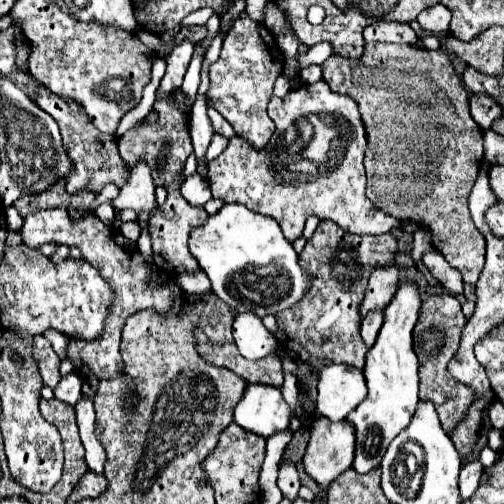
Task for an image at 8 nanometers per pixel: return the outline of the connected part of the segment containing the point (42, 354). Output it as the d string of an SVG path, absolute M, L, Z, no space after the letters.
M43 336L35 338L33 350L35 350L33 356L37 356L37 362L39 362L39 372L43 376L43 382L49 388L55 388L59 384L59 380L61 380L61 374L59 374L59 362L61 360L57 358L51 344Z

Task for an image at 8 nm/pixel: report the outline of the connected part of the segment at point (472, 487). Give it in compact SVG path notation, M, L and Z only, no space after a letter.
M477 460L463 464L463 468L461 468L461 476L459 476L459 488L461 488L462 502L470 498L471 494L477 490L481 470L483 470L483 466L481 466Z

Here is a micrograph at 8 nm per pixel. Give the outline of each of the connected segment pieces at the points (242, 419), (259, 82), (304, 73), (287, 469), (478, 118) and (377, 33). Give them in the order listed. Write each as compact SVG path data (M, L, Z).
M249 384L243 400L235 408L235 422L259 436L273 436L289 428L291 408L279 388L265 384Z
M239 16L227 38L219 60L209 66L209 90L205 94L207 106L215 108L235 132L249 140L253 148L265 148L265 140L273 136L273 120L267 116L267 104L273 98L273 84L283 72L283 56L275 44L273 34L247 16Z
M307 66L301 70L301 80L307 84L315 84L321 80L321 66Z
M283 464L279 468L279 488L281 488L283 496L289 500L295 500L299 486L301 486L301 480L299 480L297 468L293 464Z
M471 94L471 96L469 96L469 112L471 112L471 118L473 118L483 130L489 130L491 124L493 124L493 120L501 118L503 108L501 108L499 102L495 102L491 96Z
M383 22L371 24L365 28L365 42L399 42L399 44L415 44L417 36L409 24Z

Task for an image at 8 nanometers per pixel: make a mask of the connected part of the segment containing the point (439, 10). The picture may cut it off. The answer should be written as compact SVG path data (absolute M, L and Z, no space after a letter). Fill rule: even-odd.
M435 4L433 8L427 8L425 12L421 12L417 16L417 22L421 24L423 30L429 30L433 34L445 34L445 32L449 32L451 12L445 6Z

